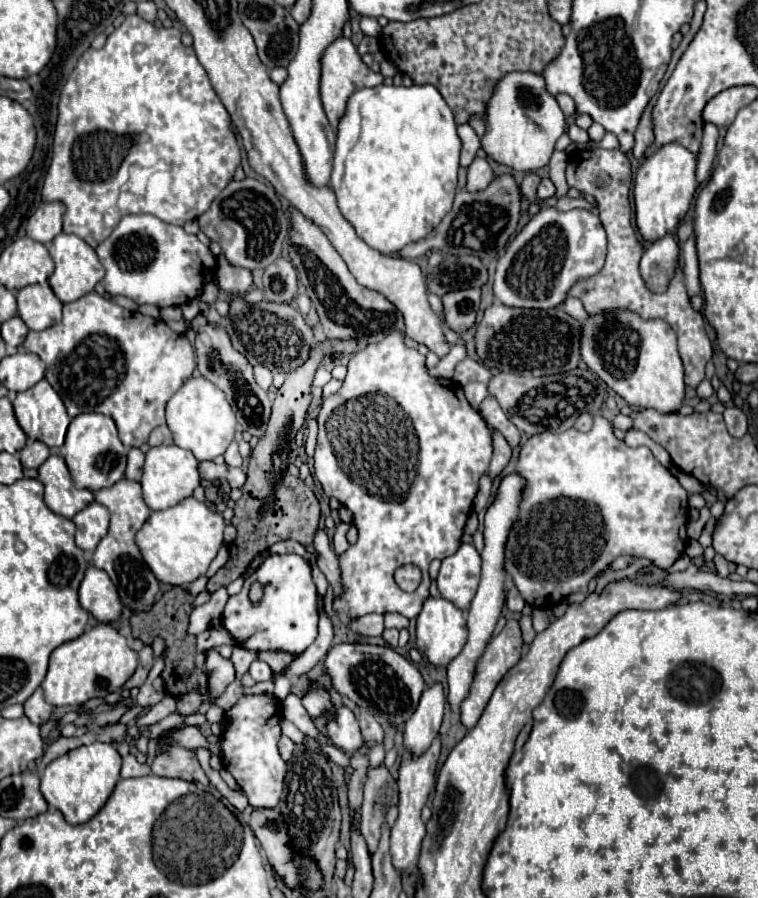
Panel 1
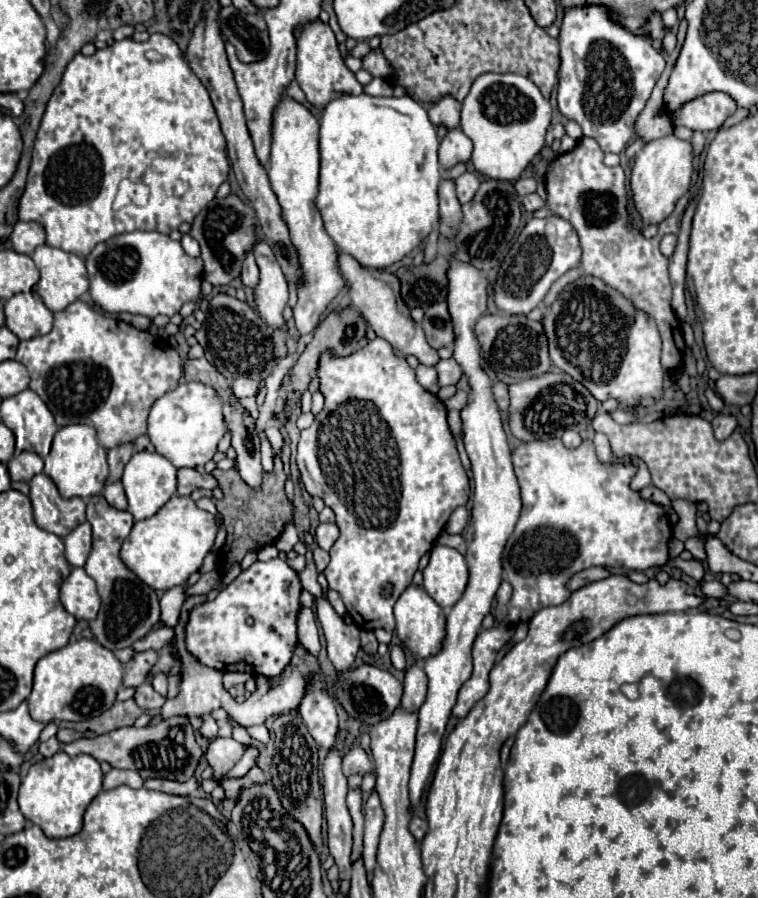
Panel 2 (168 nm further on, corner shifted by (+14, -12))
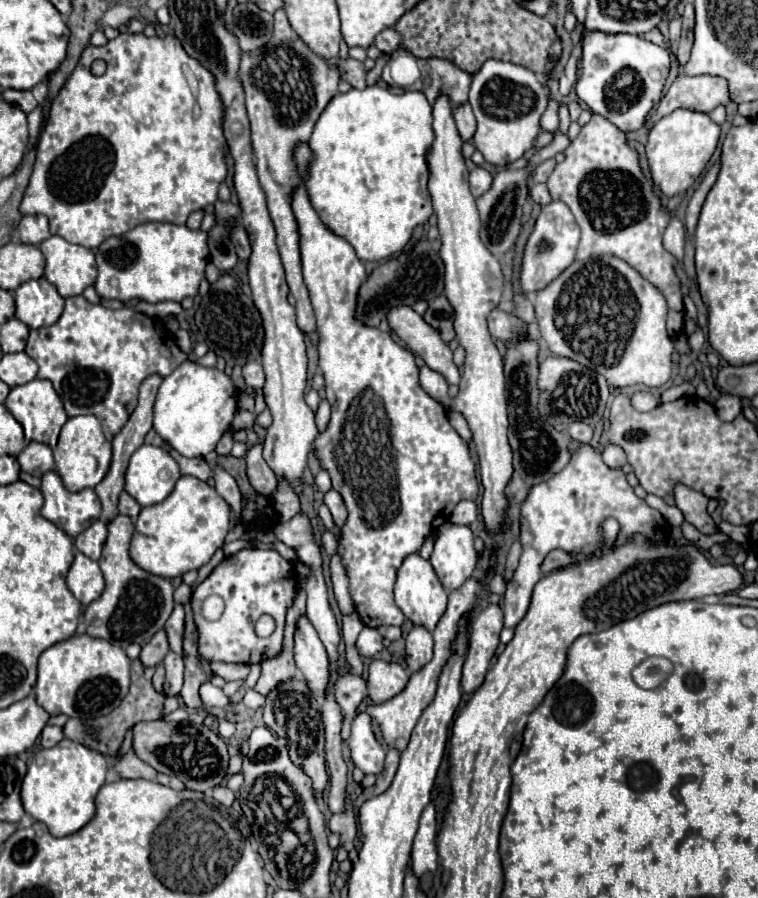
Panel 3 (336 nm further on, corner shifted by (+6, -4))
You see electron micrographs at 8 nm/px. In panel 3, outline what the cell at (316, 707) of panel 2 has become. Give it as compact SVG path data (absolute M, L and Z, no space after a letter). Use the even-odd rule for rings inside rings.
M302 614L296 624L294 660L296 666L302 670L304 680L308 680L312 692L320 692L320 696L324 696L330 682L328 654L324 652L324 644L320 644L318 632L314 630L306 614Z

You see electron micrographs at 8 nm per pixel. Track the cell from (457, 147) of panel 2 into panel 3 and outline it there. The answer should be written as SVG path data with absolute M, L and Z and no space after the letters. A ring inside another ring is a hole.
M468 102L460 104L454 110L454 118L456 118L456 126L458 126L458 132L460 132L462 140L470 140L474 136L474 132L476 132L476 120L474 120L470 104Z

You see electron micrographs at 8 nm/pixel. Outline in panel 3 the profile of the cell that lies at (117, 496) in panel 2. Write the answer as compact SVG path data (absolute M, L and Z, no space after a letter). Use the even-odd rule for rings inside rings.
M122 492L122 494L120 494L120 504L118 504L118 510L120 510L120 514L130 516L132 520L136 520L136 516L140 514L140 504L138 504L132 496L128 496L126 492Z

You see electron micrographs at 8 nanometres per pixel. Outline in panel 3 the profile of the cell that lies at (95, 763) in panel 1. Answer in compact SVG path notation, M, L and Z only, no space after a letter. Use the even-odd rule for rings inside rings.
M64 738L54 748L42 748L36 752L28 772L22 780L22 806L38 822L48 826L52 836L68 836L86 826L94 812L94 798L106 778L106 758L80 742Z

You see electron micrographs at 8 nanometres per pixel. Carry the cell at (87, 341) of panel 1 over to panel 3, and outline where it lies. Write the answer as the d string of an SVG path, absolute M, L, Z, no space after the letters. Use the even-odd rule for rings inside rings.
M84 296L66 298L66 306L56 324L30 330L26 354L38 362L38 378L54 384L68 416L94 414L102 420L108 440L128 422L136 408L138 388L150 374L168 376L172 368L186 360L168 328L134 308L110 310L90 304Z

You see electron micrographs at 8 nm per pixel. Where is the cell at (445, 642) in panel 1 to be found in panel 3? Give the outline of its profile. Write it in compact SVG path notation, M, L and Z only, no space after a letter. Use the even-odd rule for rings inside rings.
M414 552L406 556L402 566L398 568L398 576L394 584L394 600L396 600L396 606L404 612L404 616L412 620L412 624L424 624L424 628L432 630L436 628L436 620L440 620L440 612L444 612L448 604L448 594L440 584L432 564L424 560L418 552Z

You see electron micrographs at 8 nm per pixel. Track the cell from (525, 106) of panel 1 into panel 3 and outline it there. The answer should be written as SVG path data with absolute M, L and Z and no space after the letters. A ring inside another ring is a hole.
M486 60L474 74L470 88L470 104L478 122L474 146L482 152L484 160L496 166L506 166L524 156L540 134L540 112L548 102L548 88L534 72L524 66L502 60Z

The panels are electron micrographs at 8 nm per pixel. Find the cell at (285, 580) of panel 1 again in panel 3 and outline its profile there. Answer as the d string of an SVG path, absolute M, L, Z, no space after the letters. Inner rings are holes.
M246 548L224 558L212 570L212 574L204 582L200 582L192 592L194 622L200 632L200 638L198 638L200 656L206 660L240 662L240 664L256 664L276 656L282 644L284 612L288 610L288 604L292 604L294 594L296 594L294 566L288 560L284 560L276 550ZM210 594L218 594L224 600L224 612L214 622L206 620L200 614L202 602ZM262 614L270 614L276 620L276 630L268 638L258 638L254 632L254 624Z

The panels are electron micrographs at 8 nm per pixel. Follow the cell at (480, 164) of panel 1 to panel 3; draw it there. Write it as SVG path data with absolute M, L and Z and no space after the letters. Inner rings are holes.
M476 166L470 172L470 190L472 190L472 194L478 198L478 196L486 194L490 190L490 186L492 186L492 174L486 168Z

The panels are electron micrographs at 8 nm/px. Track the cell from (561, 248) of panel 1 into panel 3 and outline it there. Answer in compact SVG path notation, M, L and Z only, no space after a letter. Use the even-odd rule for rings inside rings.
M550 202L542 206L540 216L536 218L534 232L530 234L524 248L524 260L522 260L522 272L520 272L522 290L536 292L548 286L560 272L564 272L564 268L568 268L568 264L574 262L578 240L580 240L580 228L570 208L564 202Z

